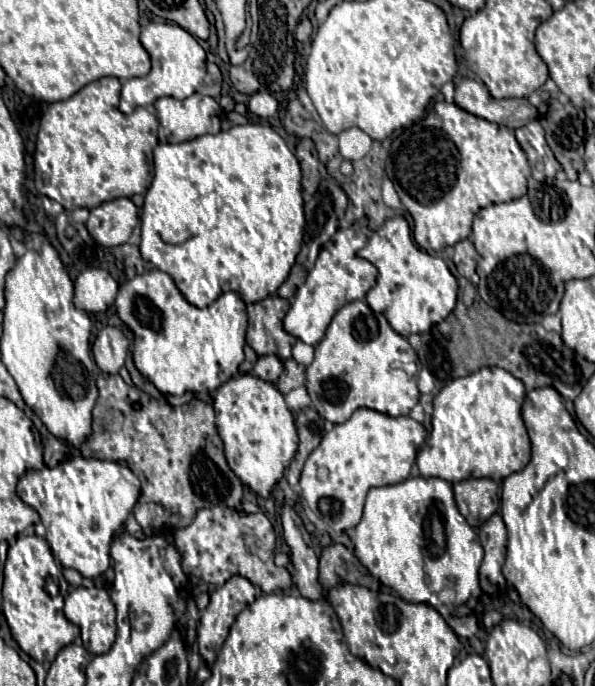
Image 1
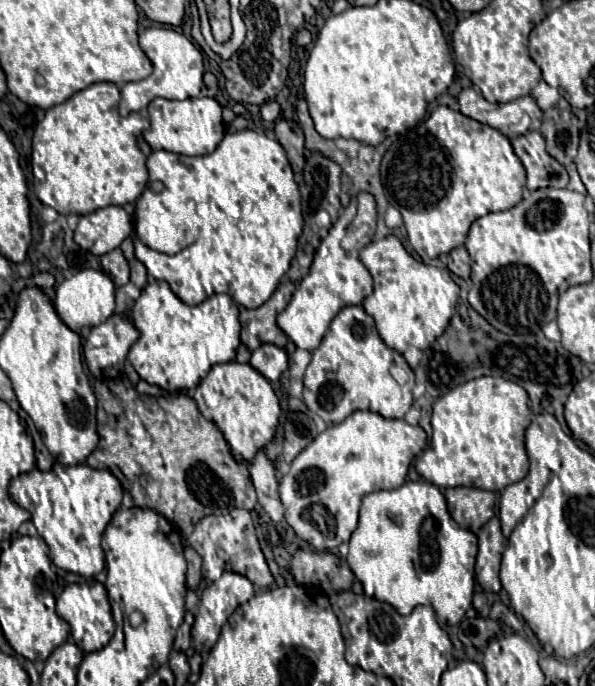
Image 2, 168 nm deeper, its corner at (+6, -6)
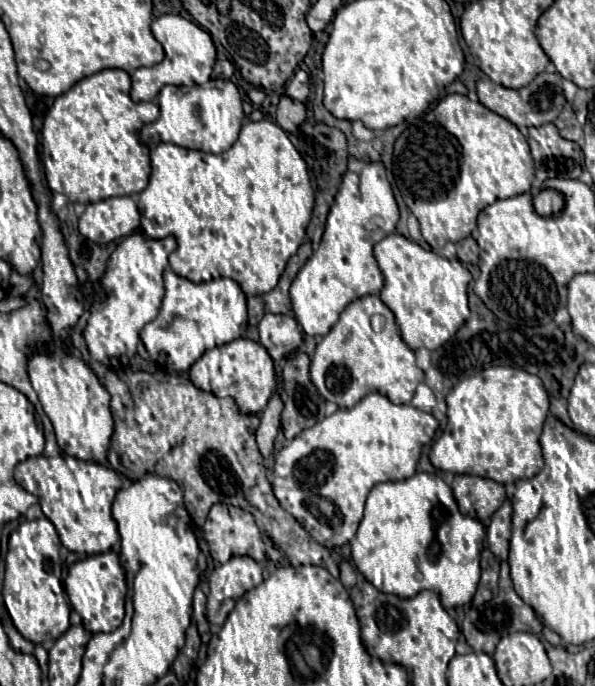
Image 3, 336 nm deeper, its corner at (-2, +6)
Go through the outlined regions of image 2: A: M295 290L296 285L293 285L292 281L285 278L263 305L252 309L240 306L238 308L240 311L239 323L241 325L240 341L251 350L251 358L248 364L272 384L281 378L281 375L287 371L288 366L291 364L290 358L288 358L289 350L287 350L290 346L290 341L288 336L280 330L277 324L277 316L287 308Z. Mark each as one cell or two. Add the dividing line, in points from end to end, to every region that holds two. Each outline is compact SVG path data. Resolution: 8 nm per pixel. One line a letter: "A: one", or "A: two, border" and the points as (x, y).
A: two, border (286, 349), (275, 346), (272, 343), (262, 343), (251, 353)

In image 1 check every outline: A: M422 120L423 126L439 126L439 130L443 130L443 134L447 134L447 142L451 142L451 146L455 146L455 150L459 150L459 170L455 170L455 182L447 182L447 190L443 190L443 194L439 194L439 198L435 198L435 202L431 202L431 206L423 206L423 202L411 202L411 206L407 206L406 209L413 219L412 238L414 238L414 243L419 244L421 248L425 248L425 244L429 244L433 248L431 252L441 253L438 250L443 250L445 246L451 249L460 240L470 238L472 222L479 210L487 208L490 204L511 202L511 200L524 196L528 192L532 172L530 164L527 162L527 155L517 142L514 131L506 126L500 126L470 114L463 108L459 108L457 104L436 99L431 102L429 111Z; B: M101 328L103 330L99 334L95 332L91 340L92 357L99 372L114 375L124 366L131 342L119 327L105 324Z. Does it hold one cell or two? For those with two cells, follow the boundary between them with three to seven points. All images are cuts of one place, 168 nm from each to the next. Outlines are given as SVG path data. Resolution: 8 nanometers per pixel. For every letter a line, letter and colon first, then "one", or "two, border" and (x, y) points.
A: one
B: one

